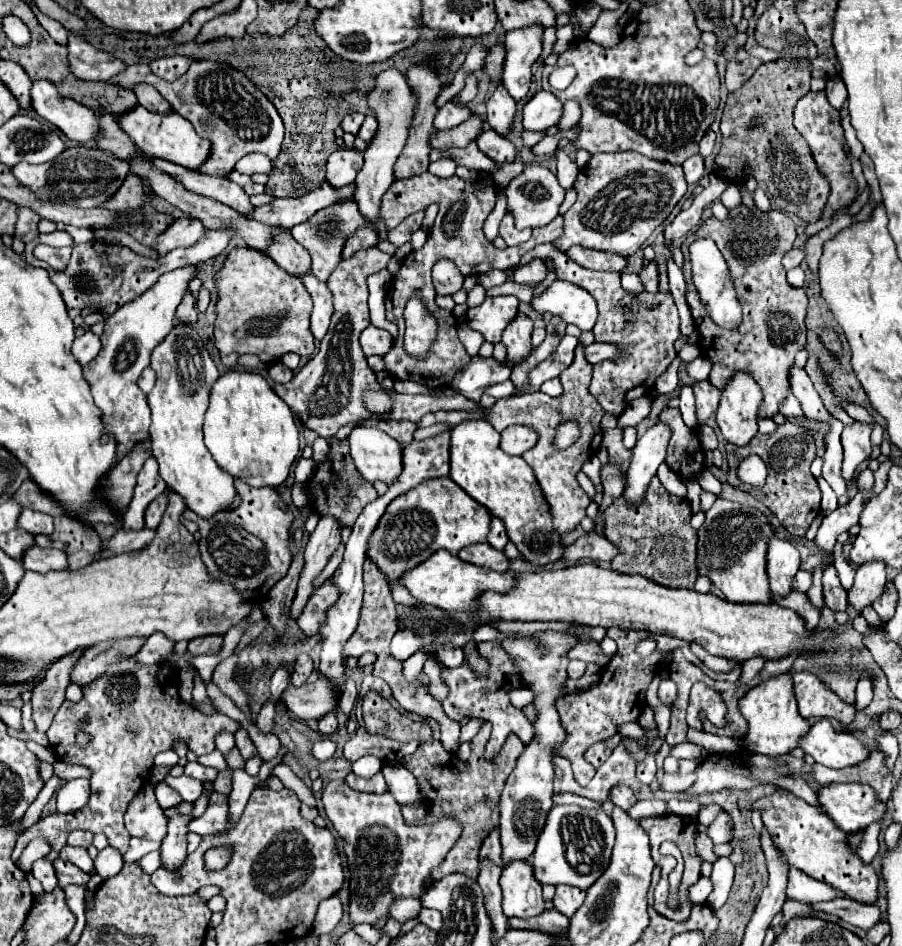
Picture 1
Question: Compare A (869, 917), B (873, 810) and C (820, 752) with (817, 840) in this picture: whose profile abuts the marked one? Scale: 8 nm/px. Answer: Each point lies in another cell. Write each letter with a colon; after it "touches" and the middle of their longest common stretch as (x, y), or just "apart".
A: touches (858, 900)
B: touches (836, 824)
C: apart

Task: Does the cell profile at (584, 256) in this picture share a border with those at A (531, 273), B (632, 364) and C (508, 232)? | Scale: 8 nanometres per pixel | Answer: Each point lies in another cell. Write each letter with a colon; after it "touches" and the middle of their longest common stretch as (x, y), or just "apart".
A: apart
B: touches (590, 268)
C: apart

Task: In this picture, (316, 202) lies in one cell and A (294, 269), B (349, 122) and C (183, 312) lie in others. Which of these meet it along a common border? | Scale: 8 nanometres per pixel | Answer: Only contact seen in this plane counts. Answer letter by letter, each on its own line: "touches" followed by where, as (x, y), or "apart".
A: touches (280, 227)
B: apart
C: apart

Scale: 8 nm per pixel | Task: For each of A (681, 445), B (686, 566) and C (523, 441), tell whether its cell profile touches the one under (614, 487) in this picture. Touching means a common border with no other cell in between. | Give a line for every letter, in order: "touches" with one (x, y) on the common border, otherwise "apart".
A: apart
B: touches (611, 503)
C: apart

